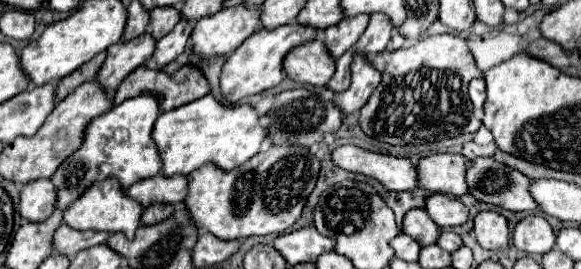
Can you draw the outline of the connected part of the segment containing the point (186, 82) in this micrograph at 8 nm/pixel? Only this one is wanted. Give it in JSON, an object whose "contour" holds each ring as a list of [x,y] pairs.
{"contour":[[[142,65],[142,67],[134,69],[134,71],[120,83],[120,87],[118,87],[116,95],[114,95],[114,105],[122,103],[122,101],[126,101],[126,99],[138,97],[138,95],[142,95],[142,93],[150,93],[150,95],[158,97],[160,111],[164,113],[164,111],[176,109],[176,107],[180,107],[180,105],[186,105],[186,103],[190,103],[190,101],[196,101],[196,99],[208,95],[208,93],[210,93],[210,87],[208,87],[208,81],[204,79],[204,75],[202,75],[198,69],[190,67],[190,65],[182,67],[182,69],[180,69],[178,73],[174,73],[174,75],[168,75],[168,73],[156,71],[156,69],[148,69],[146,65]]]}

